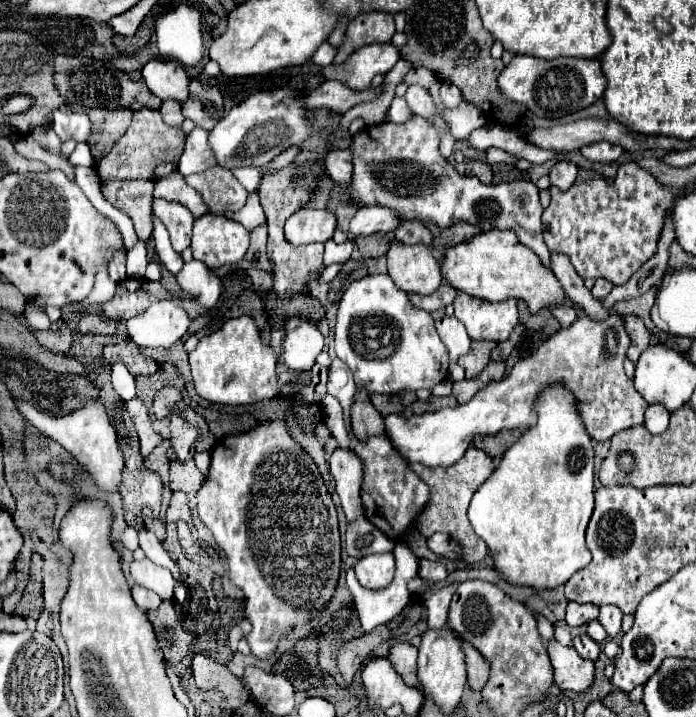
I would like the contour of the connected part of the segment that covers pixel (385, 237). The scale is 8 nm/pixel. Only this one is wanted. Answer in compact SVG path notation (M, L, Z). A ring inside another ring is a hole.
M372 234L372 236L358 236L354 240L354 244L358 246L358 250L362 252L362 256L366 258L380 258L386 256L388 246L392 246L396 242L394 234Z

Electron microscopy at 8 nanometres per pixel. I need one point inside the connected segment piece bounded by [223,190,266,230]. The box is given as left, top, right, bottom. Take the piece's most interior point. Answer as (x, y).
(251, 215)

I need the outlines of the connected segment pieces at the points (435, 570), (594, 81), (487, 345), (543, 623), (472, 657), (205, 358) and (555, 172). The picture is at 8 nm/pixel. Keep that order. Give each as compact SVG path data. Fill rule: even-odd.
M422 558L420 560L420 570L418 574L426 580L426 582L442 582L448 578L448 570L446 570L446 564L444 562L434 562L434 560L426 560Z
M514 56L498 76L498 88L508 100L526 106L536 116L562 118L600 100L606 88L606 78L598 58L540 60L534 56Z
M472 342L470 352L458 360L458 364L466 370L466 378L474 378L478 376L478 372L482 372L482 368L490 362L490 352L494 350L494 346L494 342Z
M536 612L537 626L540 636L545 640L554 639L554 626L542 614Z
M462 642L462 650L466 652L466 676L468 676L468 686L474 692L480 692L488 680L490 666L488 662L476 652L476 648L468 642Z
M250 316L228 320L220 330L204 336L196 350L190 352L190 368L196 392L214 404L254 404L278 396L276 384L276 354L264 346L258 328Z
M568 160L556 162L550 170L550 182L560 190L570 188L576 182L576 178L578 178L578 166Z

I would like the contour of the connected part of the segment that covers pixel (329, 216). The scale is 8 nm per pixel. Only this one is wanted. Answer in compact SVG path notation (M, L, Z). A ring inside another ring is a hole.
M298 210L286 220L286 240L290 244L328 242L334 234L336 216L328 210Z

